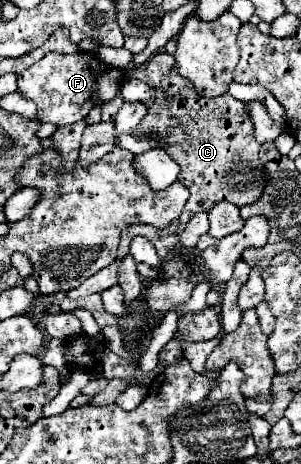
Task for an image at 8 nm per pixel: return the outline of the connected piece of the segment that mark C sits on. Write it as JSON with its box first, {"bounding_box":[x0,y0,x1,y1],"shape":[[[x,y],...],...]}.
{"bounding_box":[119,53,263,259],"shape":[[[155,53],[145,65],[133,69],[137,79],[157,89],[157,101],[161,105],[151,105],[147,115],[143,117],[141,125],[131,131],[135,137],[155,137],[159,141],[159,147],[165,149],[171,159],[177,161],[181,167],[179,181],[191,191],[191,197],[175,225],[167,229],[153,229],[151,225],[135,223],[123,229],[121,241],[119,241],[119,259],[129,251],[129,243],[133,237],[141,235],[147,237],[161,259],[167,257],[167,253],[179,243],[181,229],[189,223],[189,219],[199,213],[207,211],[219,201],[233,203],[237,207],[251,205],[253,201],[259,201],[263,195],[263,175],[261,175],[261,161],[259,161],[259,143],[253,137],[253,123],[245,109],[243,101],[233,99],[229,93],[205,99],[199,93],[193,91],[193,85],[179,77],[175,69],[175,57],[169,53]]]}

